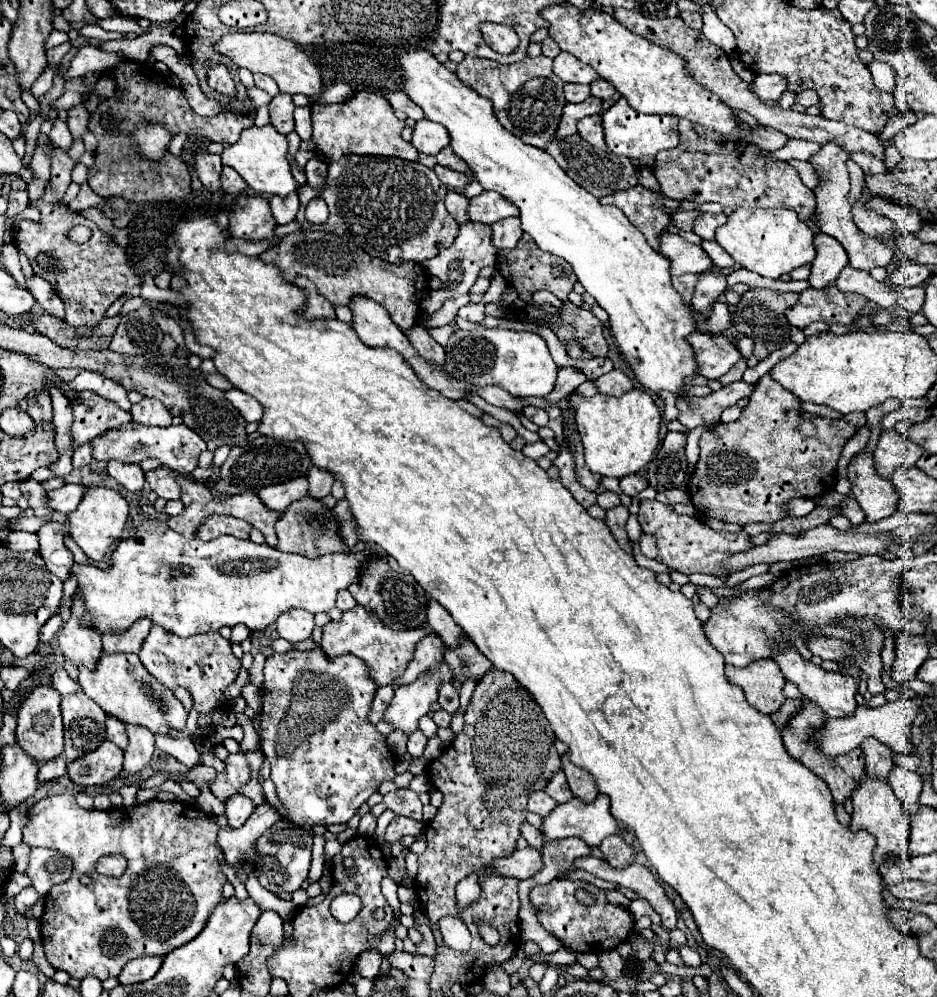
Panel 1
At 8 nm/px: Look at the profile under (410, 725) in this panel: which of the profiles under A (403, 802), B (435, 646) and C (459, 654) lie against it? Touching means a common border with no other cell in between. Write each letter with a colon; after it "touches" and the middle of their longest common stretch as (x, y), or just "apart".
A: apart
B: touches (419, 676)
C: touches (449, 667)

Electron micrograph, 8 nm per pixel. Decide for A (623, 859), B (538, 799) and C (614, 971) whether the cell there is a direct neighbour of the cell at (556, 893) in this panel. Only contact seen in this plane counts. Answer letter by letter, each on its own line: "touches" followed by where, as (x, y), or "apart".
A: apart
B: apart
C: touches (606, 951)

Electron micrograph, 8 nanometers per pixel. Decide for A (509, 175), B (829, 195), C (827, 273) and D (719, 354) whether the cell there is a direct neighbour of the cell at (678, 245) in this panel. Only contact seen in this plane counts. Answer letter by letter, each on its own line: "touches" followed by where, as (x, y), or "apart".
A: touches (669, 262)
B: apart
C: apart
D: apart

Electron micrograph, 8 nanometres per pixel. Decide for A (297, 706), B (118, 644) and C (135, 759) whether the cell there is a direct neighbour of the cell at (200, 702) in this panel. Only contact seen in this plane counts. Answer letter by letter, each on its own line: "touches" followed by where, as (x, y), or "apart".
A: apart
B: touches (144, 639)
C: apart

